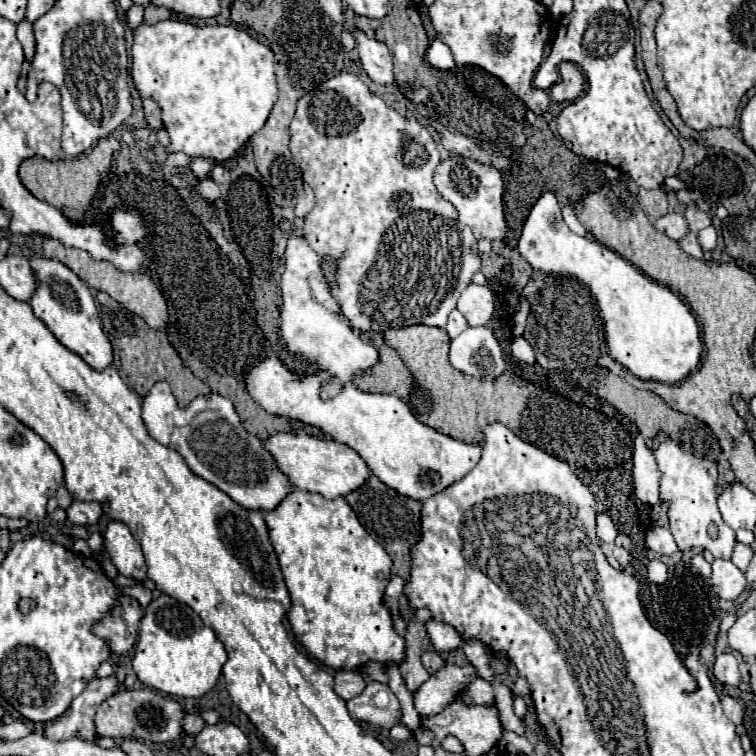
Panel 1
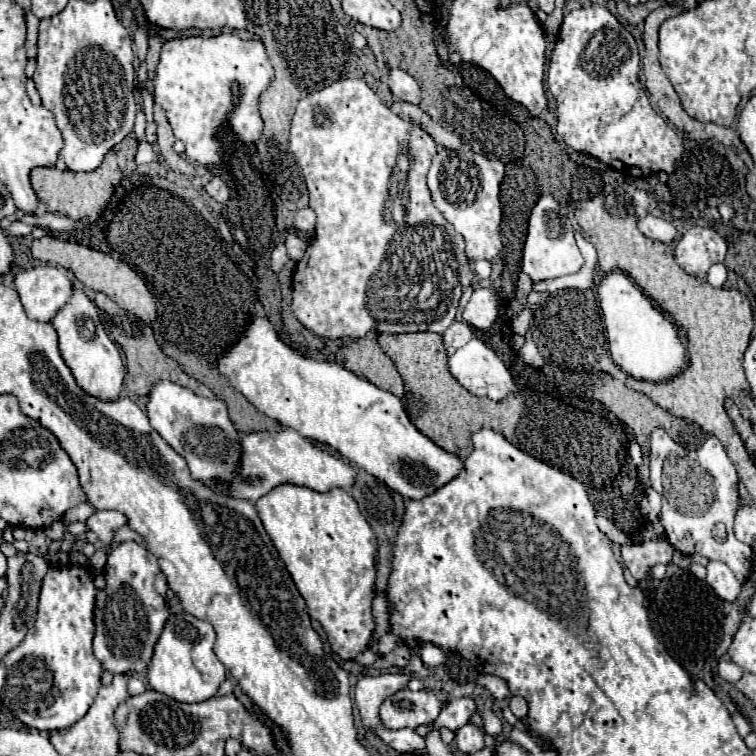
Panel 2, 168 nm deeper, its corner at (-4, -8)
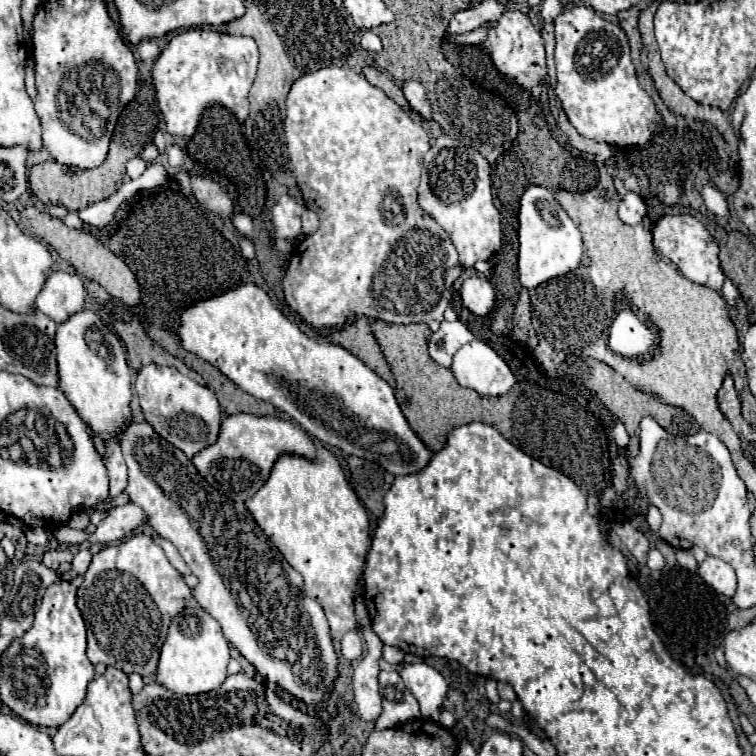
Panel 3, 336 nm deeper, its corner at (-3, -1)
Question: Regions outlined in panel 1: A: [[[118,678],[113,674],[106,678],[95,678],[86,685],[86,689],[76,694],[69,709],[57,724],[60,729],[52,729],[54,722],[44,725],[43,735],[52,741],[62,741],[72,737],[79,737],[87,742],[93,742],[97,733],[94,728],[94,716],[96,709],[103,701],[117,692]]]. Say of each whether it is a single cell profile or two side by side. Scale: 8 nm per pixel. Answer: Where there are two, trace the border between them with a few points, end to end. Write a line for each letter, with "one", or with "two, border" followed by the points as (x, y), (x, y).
A: one

